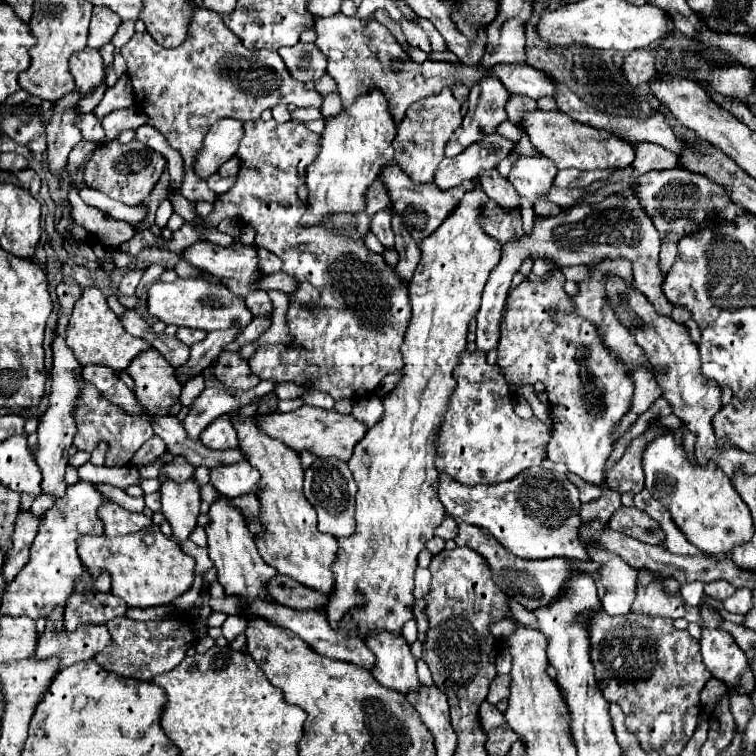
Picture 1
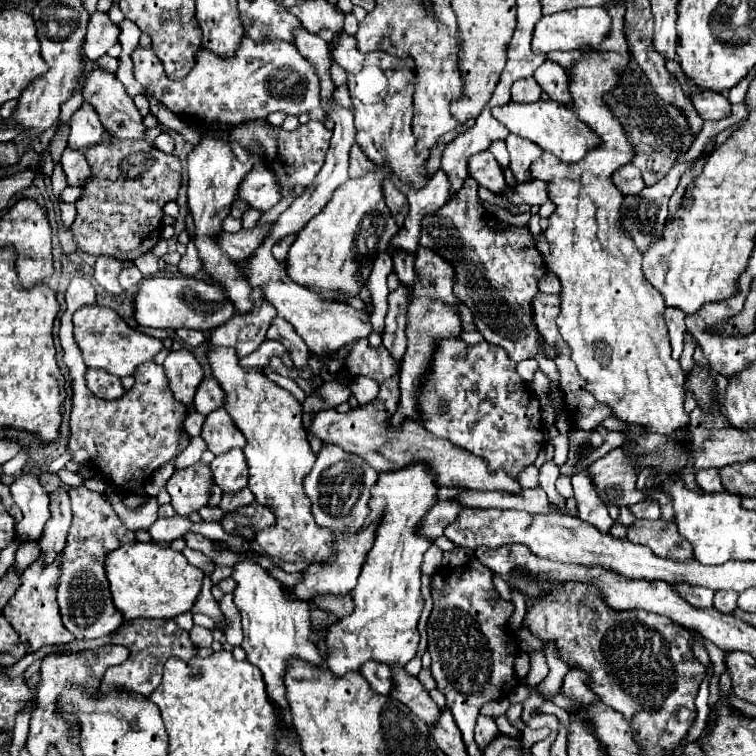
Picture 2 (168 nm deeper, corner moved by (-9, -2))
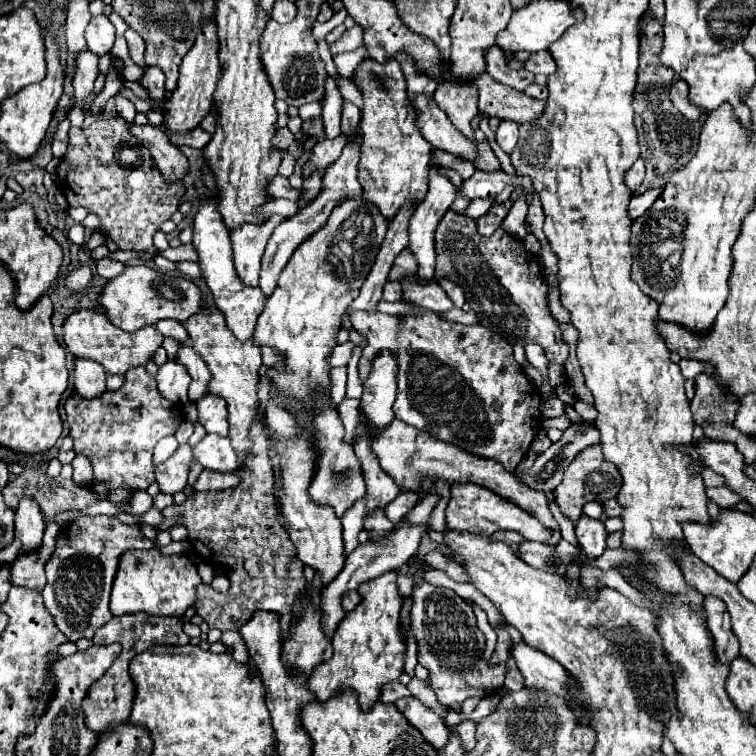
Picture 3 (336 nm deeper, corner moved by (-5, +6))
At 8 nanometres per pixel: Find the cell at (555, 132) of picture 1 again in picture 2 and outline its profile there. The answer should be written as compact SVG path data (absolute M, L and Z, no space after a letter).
M552 99L540 101L540 103L530 103L530 105L518 105L518 103L510 101L506 107L496 107L494 117L500 123L504 123L510 129L510 133L516 133L524 139L534 141L544 151L554 153L564 163L580 161L586 155L586 151L592 151L600 143L598 135L594 135L594 131L590 131L590 127L586 127L586 123L582 123L578 119L578 115L574 111L570 111L568 105L552 101Z

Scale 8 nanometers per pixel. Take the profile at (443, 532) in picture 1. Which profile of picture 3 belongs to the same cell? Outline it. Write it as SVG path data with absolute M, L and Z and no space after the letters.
M452 483L450 487L450 503L446 507L446 523L452 531L462 531L462 533L474 533L474 535L494 535L496 531L516 531L528 541L538 541L544 543L550 539L550 531L538 523L530 513L520 509L518 505L494 495L494 491L480 487L476 483Z

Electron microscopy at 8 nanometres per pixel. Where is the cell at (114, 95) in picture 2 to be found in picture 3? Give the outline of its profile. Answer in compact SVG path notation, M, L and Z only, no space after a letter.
M128 123L132 135L152 153L156 167L166 175L166 179L178 179L182 181L188 173L188 159L182 155L178 147L174 147L164 131L152 127L152 125L136 125Z

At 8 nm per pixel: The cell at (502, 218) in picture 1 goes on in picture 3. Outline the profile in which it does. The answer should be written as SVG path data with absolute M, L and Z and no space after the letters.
M446 211L436 229L436 255L436 279L446 277L460 285L466 293L466 303L484 327L498 331L512 345L538 343L550 363L566 363L568 345L548 309L548 285L542 277L542 267L536 255L524 249L522 241L504 229L494 231L492 237L482 237L476 231L474 219Z

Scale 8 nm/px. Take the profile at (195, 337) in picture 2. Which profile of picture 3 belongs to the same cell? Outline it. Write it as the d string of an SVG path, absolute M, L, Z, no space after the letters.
M174 319L158 321L158 323L156 323L156 329L158 329L164 337L172 337L172 339L176 339L178 343L186 343L186 341L188 341L186 329L182 327L182 323L178 323L178 321L174 321Z

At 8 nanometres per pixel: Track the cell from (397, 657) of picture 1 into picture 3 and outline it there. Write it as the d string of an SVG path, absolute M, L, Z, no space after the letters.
M406 699L404 703L396 703L398 711L402 711L402 715L408 719L408 723L418 729L422 733L422 737L426 739L426 743L430 743L434 747L434 751L442 751L442 747L446 747L446 739L450 735L448 727L444 725L444 721L432 713L426 705L422 705L418 699Z

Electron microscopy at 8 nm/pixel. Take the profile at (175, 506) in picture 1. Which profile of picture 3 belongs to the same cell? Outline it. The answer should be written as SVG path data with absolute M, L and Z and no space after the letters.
M184 443L184 445L178 445L172 457L156 465L156 483L162 493L174 495L176 491L182 491L186 487L190 461L192 461L192 449L188 443Z

